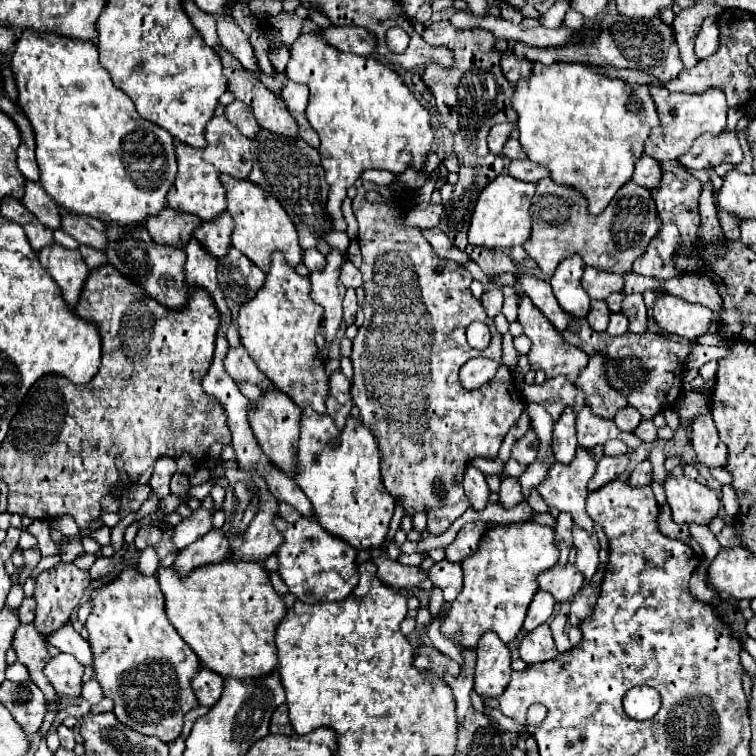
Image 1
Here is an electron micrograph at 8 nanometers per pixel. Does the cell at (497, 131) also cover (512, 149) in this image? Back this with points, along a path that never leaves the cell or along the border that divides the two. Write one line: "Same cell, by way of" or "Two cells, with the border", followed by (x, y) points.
Two cells, with the border (501, 155), (504, 144), (507, 142), (507, 139), (511, 137), (511, 135), (514, 132), (516, 132)

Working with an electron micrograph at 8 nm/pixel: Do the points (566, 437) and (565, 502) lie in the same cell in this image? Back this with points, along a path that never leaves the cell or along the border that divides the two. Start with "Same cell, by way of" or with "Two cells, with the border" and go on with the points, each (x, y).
Two cells, with the border (555, 463), (570, 464), (570, 462), (572, 462), (572, 460), (575, 458), (577, 447), (579, 447)

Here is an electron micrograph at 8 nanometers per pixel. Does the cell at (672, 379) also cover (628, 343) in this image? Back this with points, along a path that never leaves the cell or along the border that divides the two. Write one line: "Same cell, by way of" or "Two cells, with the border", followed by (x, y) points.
Same cell, by way of (663, 376), (660, 362), (653, 362), (645, 360)

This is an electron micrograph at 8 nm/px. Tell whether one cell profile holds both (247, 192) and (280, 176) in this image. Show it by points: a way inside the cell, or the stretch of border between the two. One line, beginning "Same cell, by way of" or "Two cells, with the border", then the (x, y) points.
Two cells, with the border (249, 179), (264, 190), (264, 192), (272, 194), (280, 202), (282, 208), (288, 213), (290, 220), (292, 220), (296, 227), (299, 245), (303, 251)

